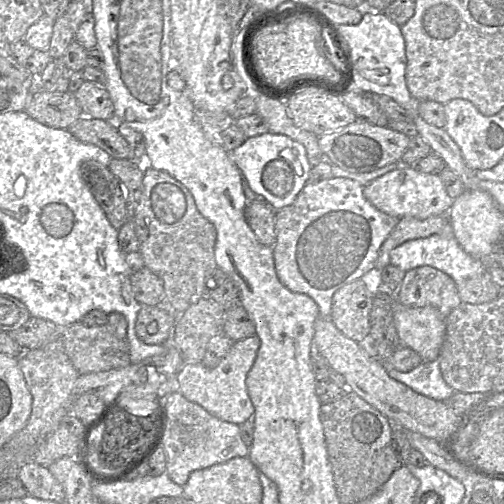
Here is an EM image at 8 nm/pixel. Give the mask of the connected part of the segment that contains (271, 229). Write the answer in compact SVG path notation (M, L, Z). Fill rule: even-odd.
M264 200L249 201L246 220L260 243L274 246L276 243L275 210Z

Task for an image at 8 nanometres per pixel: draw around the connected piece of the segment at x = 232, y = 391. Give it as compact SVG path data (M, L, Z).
M253 335L234 342L230 351L214 368L202 363L184 363L176 376L176 389L189 401L200 405L214 417L241 425L253 418L255 408L248 395L246 378L260 348L260 339Z

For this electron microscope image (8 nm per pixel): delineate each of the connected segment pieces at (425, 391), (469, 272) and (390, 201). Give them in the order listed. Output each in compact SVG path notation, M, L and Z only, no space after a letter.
M438 359L431 362L423 361L409 372L400 372L387 366L387 372L392 379L436 401L444 401L455 393L443 379Z
M449 220L440 233L426 238L409 240L392 249L390 252L390 264L405 272L420 266L431 266L444 272L454 281L462 281L487 271L486 264L469 255L460 246L454 236Z
M401 163L397 169L364 185L363 195L378 210L397 218L425 219L447 215L454 200L447 194L439 175L424 173Z

